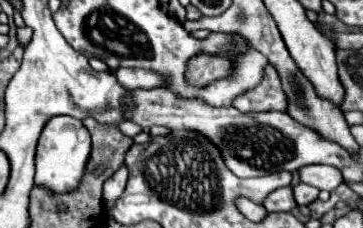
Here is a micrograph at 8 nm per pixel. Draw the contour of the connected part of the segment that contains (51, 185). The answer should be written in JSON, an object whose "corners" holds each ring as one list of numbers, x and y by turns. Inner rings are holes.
{"corners":[[65,115,49,119,39,137,35,153,35,185,49,189,53,195,77,189,85,175,89,153,91,153,91,135,79,119,71,119]]}

